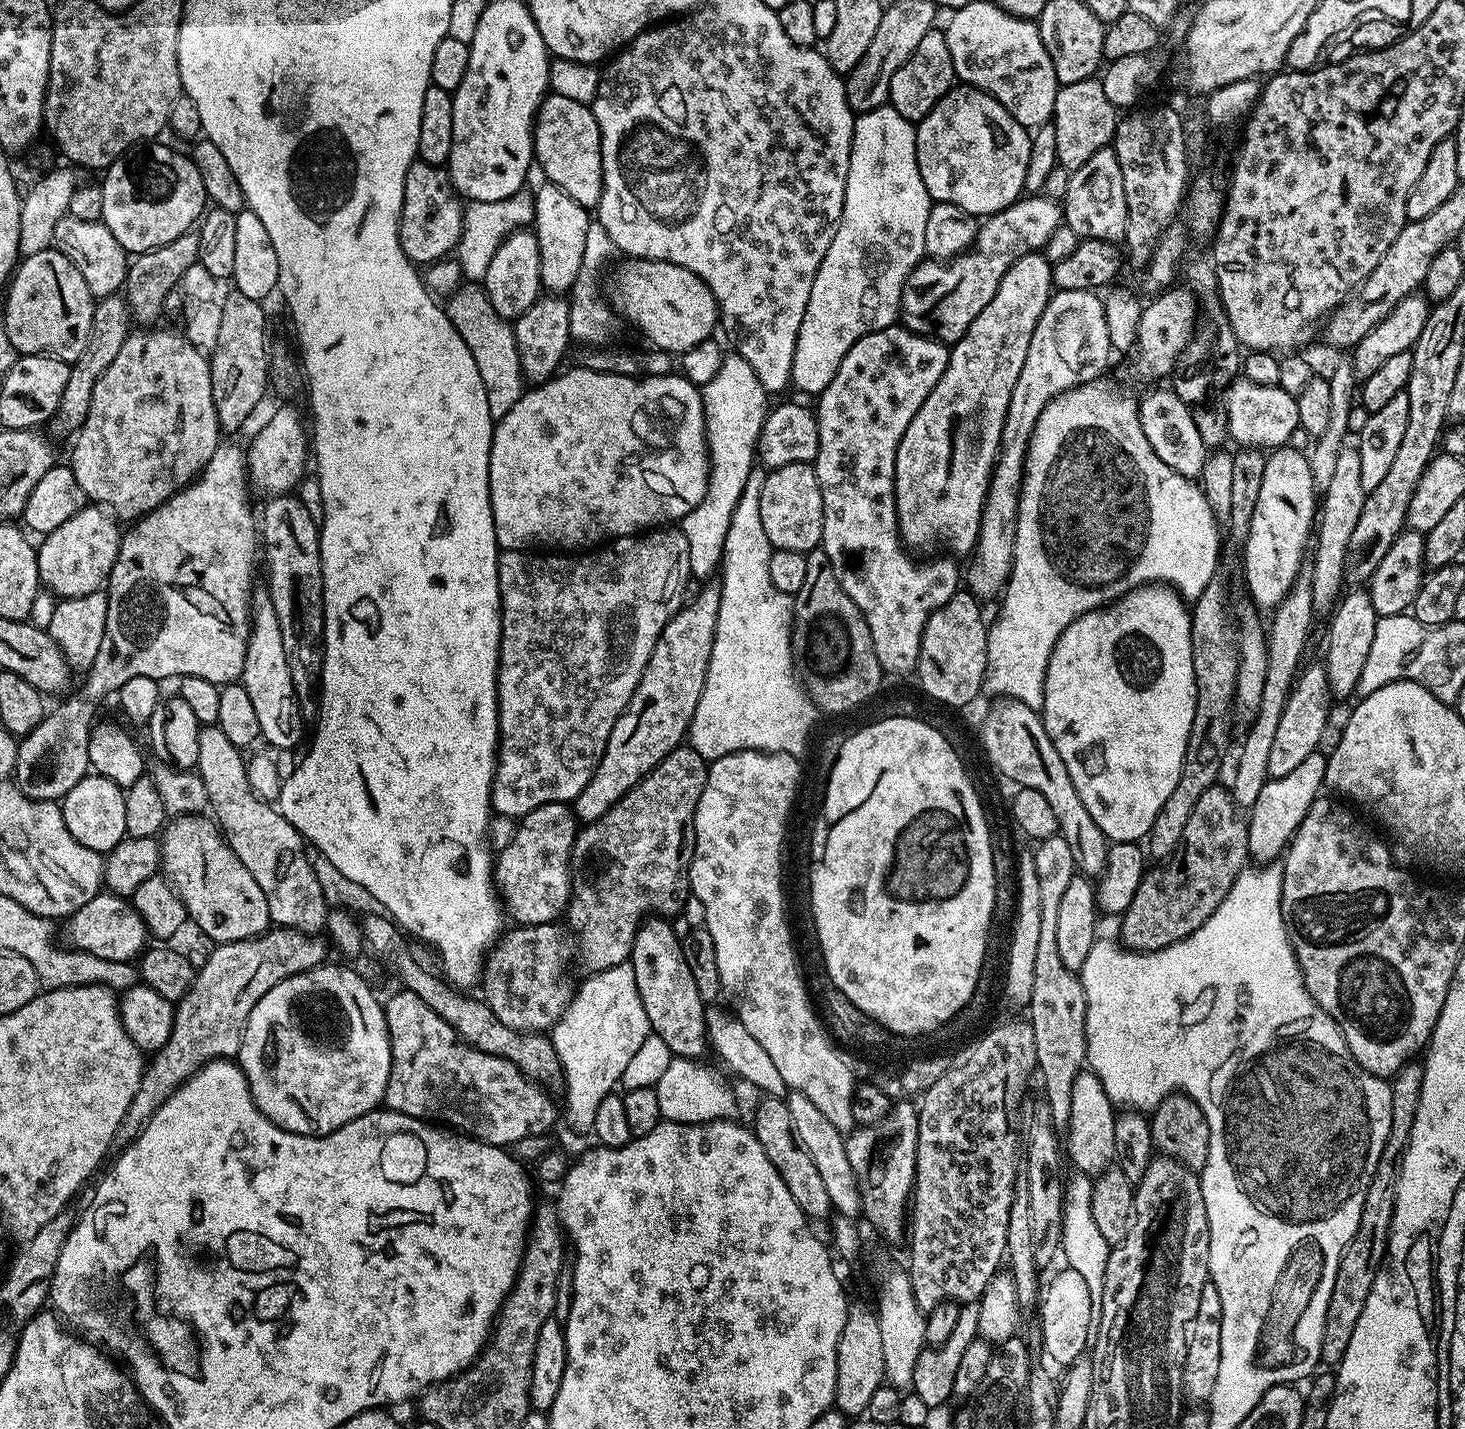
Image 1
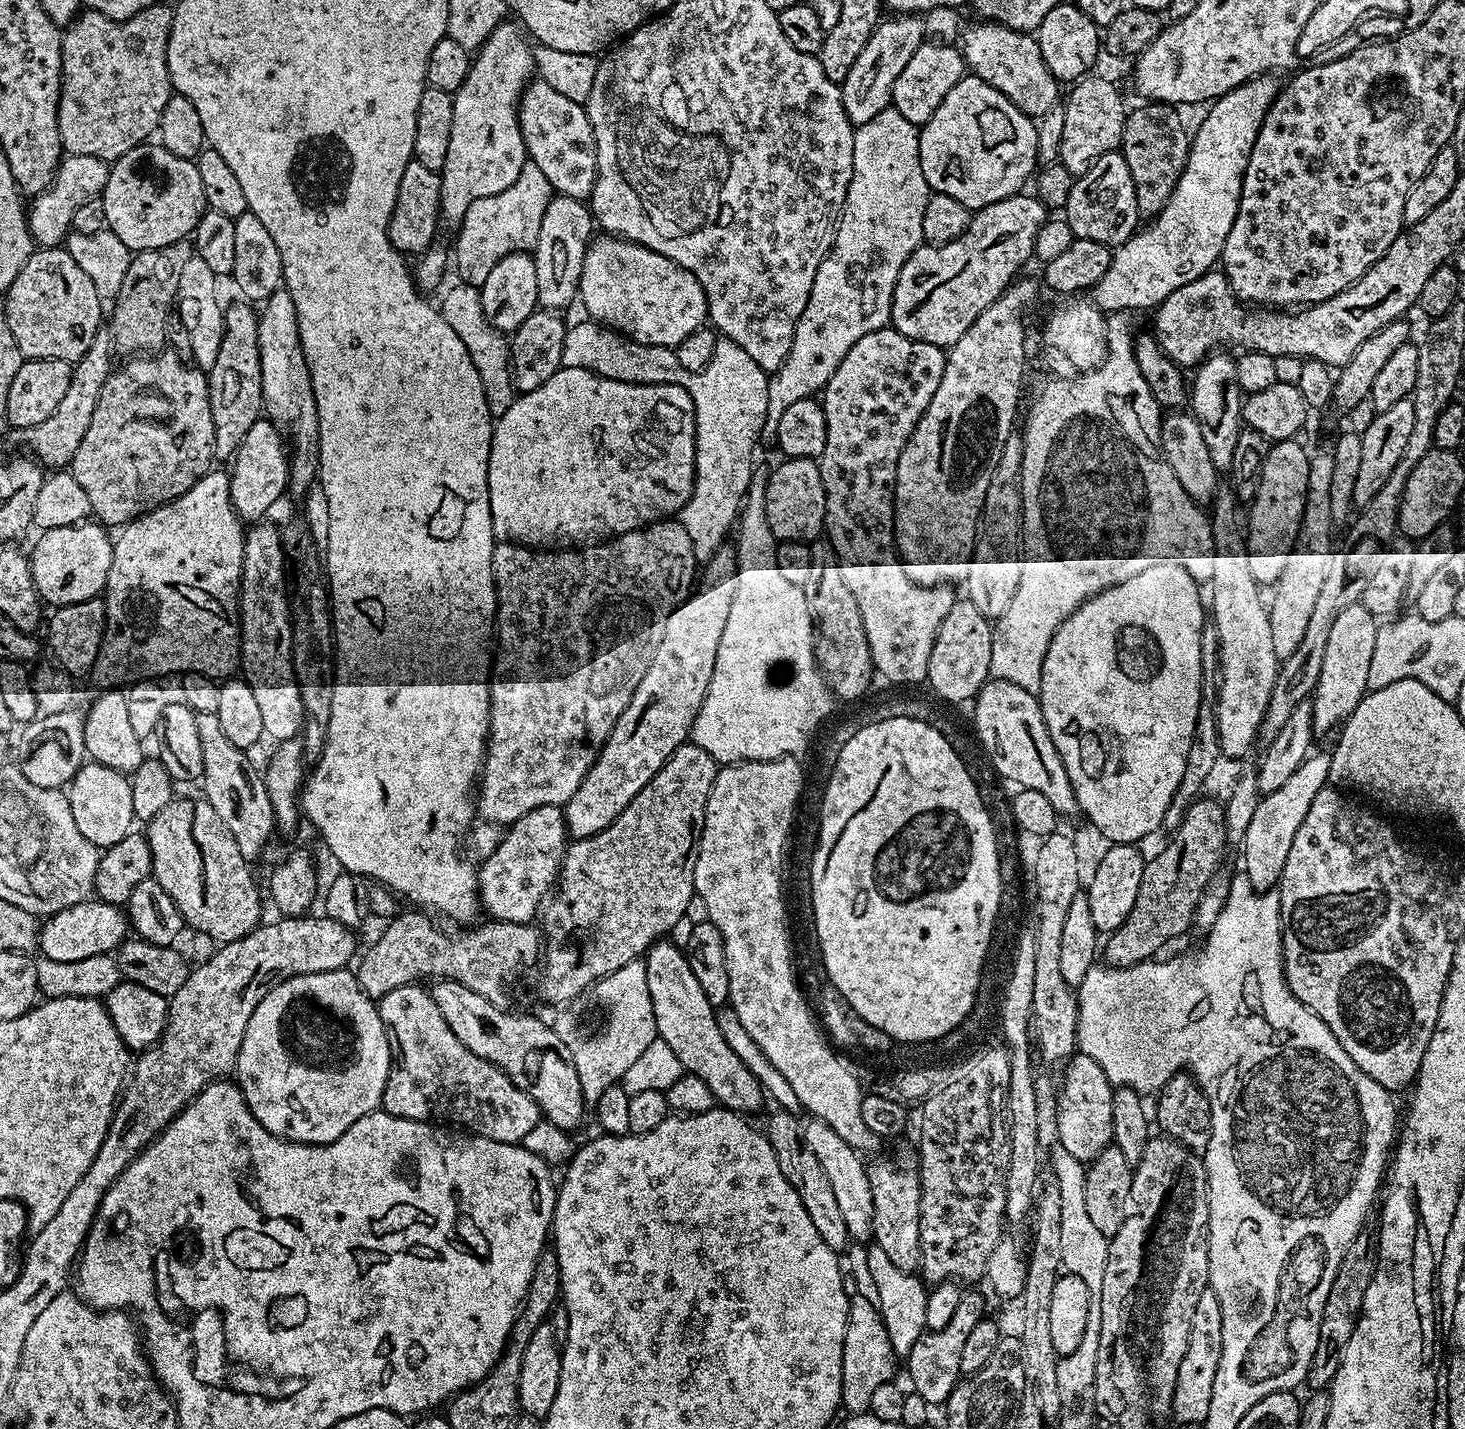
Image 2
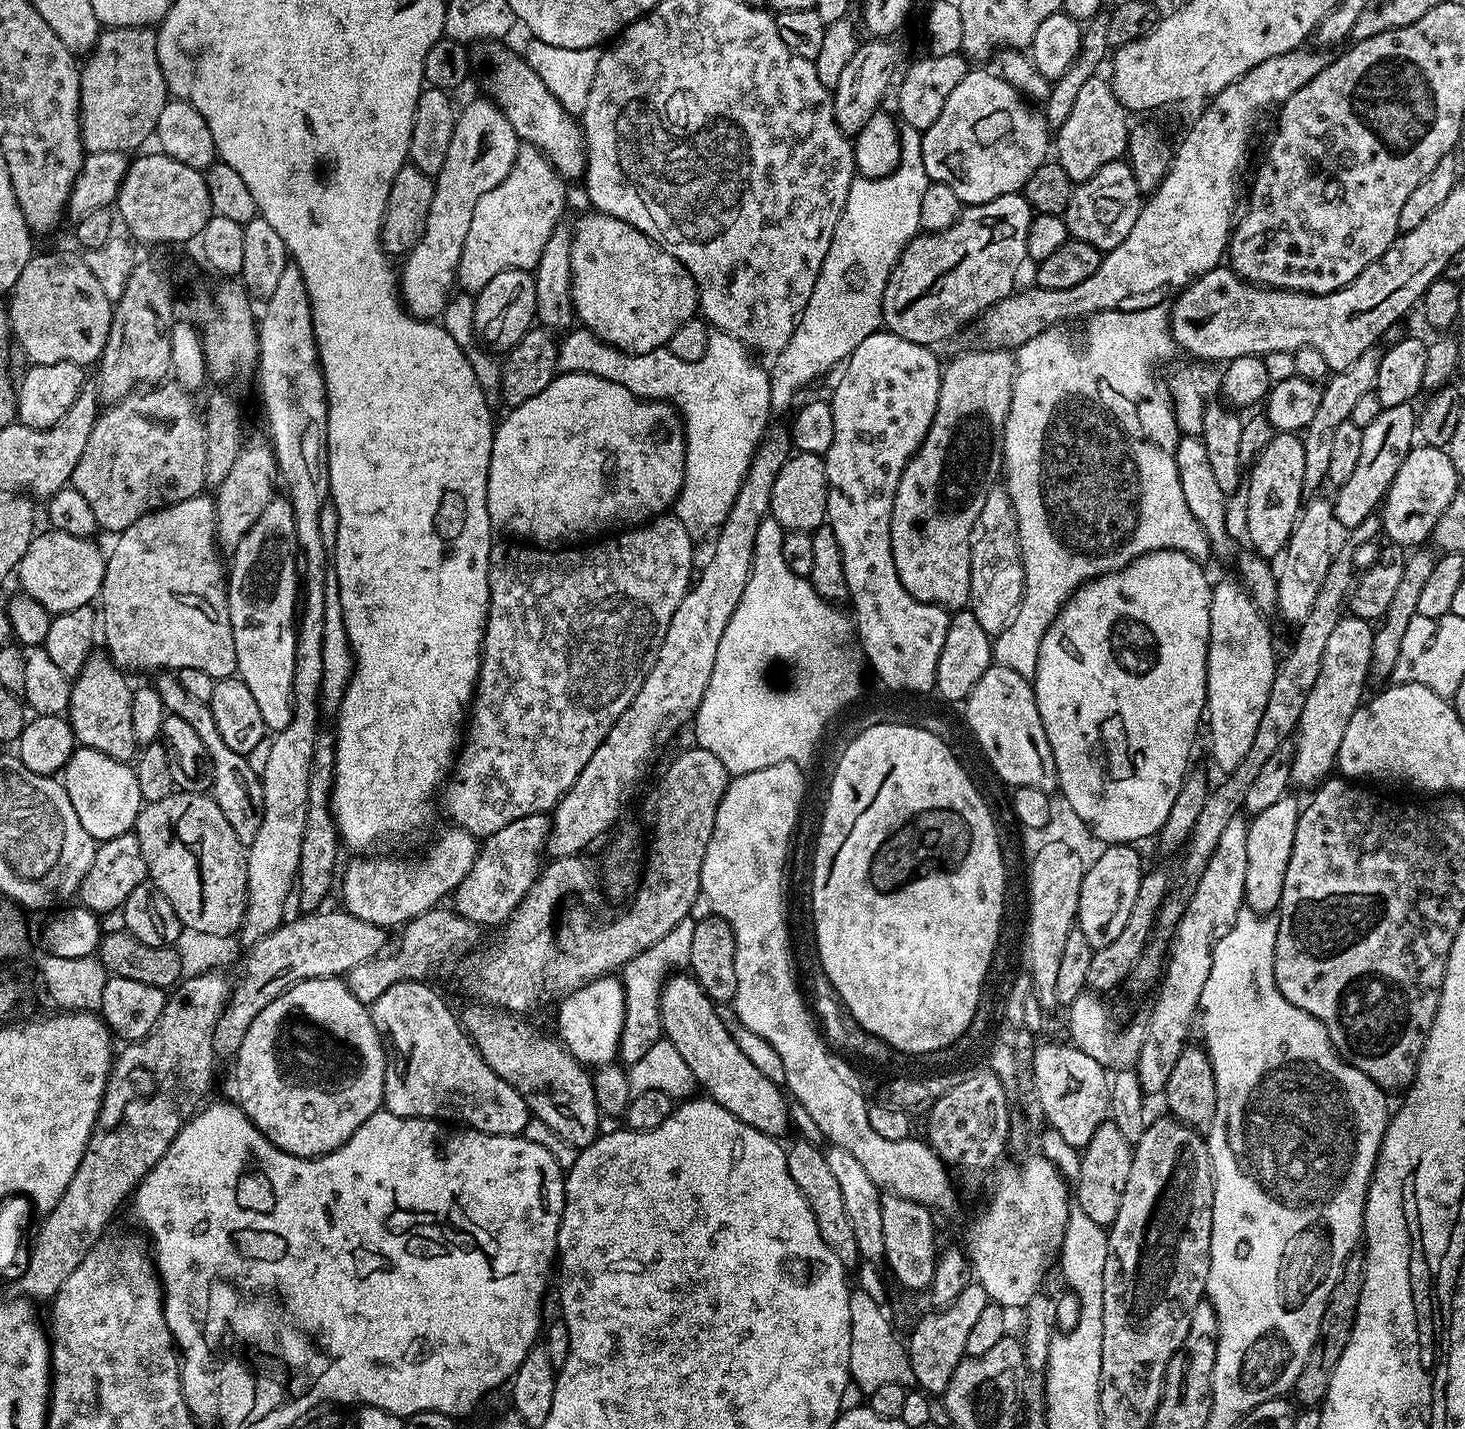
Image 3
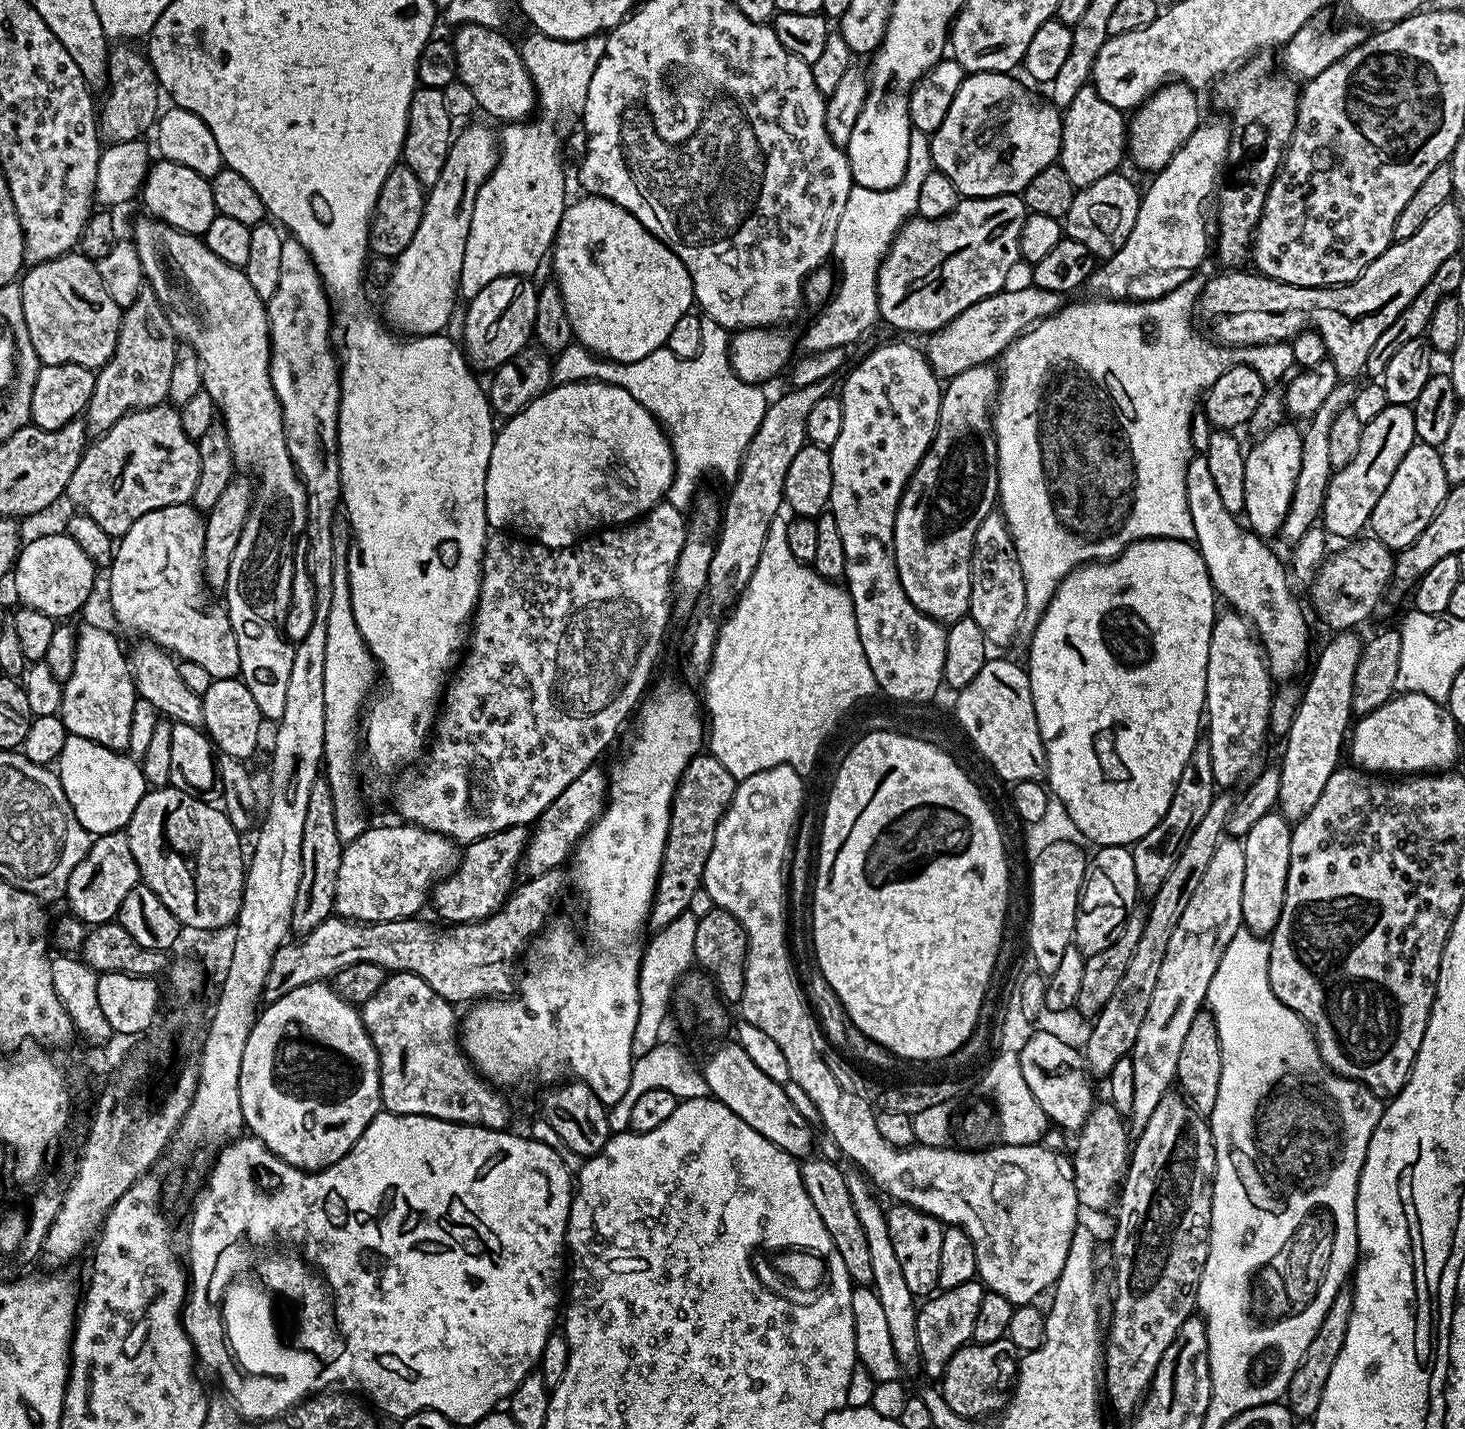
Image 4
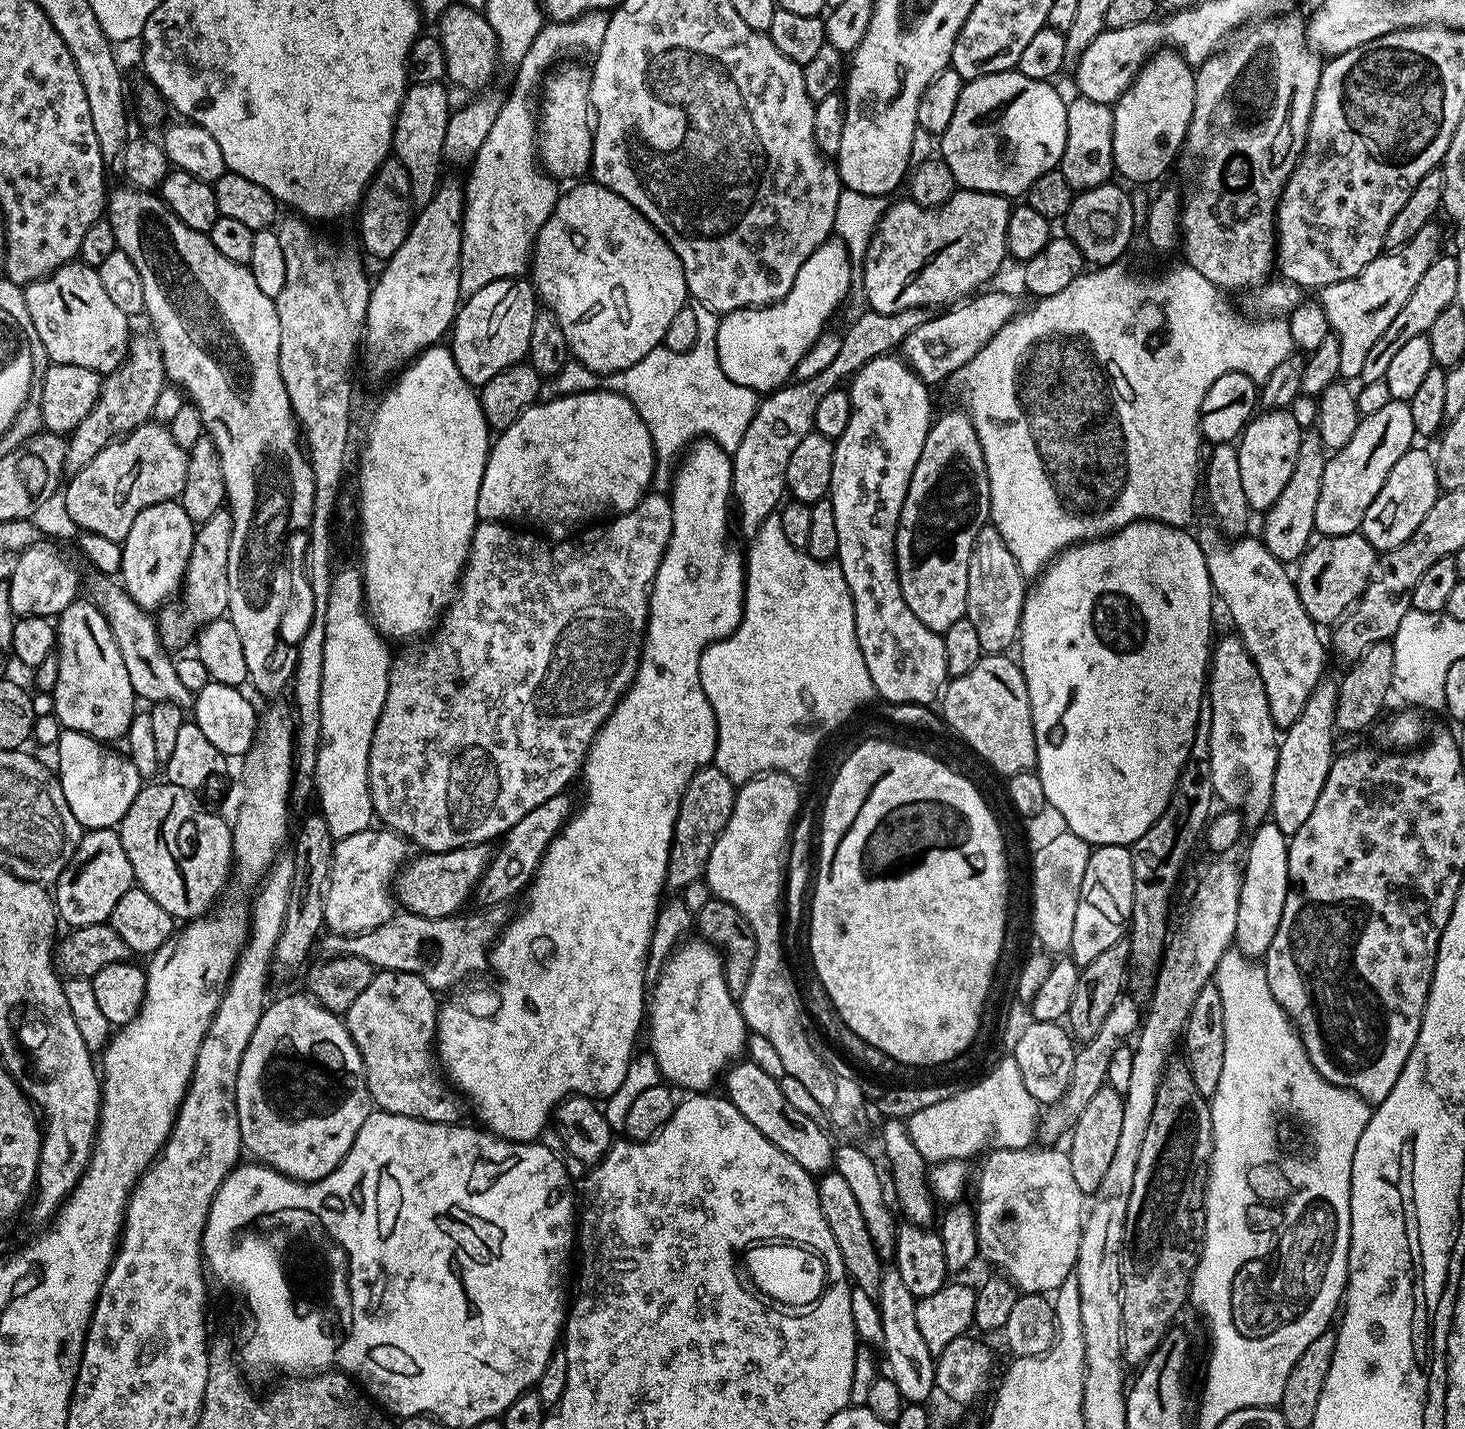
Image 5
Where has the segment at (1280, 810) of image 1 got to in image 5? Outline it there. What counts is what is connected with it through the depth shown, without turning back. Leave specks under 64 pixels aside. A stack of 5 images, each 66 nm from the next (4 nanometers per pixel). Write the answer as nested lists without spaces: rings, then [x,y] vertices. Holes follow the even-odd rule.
[[[1271,822],[1261,823],[1253,832],[1256,833],[1248,844],[1248,857],[1242,860],[1234,944],[1246,956],[1263,958],[1270,950],[1270,942],[1274,942],[1278,922],[1282,922],[1282,906],[1286,906],[1289,837],[1284,836],[1282,830]]]

